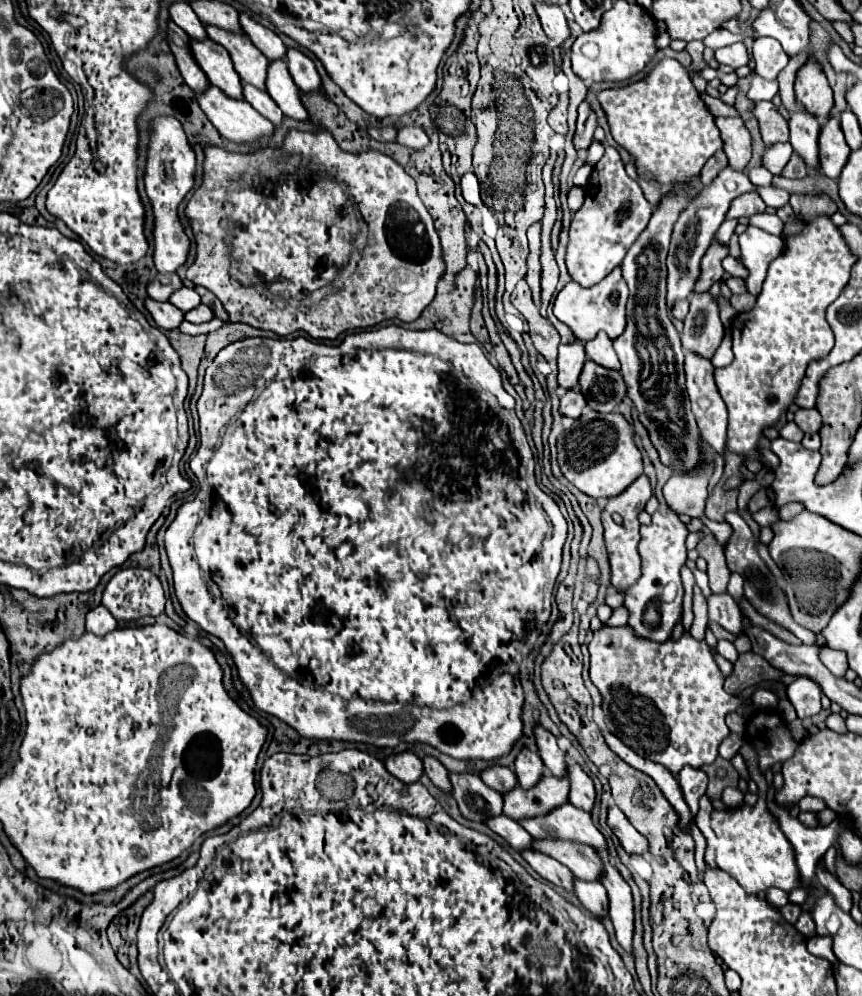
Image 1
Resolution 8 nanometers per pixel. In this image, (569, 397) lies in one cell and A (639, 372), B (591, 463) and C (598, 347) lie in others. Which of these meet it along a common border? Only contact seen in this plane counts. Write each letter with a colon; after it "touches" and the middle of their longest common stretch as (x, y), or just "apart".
A: apart
B: touches (581, 413)
C: apart

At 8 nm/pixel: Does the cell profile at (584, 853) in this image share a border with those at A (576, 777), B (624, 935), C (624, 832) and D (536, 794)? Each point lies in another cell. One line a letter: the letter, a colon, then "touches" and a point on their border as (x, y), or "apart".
A: apart
B: touches (604, 864)
C: apart
D: apart

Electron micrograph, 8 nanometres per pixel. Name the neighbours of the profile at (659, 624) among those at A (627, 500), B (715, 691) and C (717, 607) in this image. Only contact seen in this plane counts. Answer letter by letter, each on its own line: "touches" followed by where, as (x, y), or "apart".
A: touches (641, 565)
B: touches (646, 637)
C: apart

